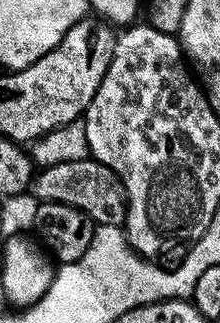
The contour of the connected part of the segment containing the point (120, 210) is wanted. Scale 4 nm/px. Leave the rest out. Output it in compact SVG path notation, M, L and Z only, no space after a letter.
M90 156L43 167L33 177L30 188L39 201L62 201L64 204L82 207L99 225L121 225L127 212L127 196L121 175L111 165Z

